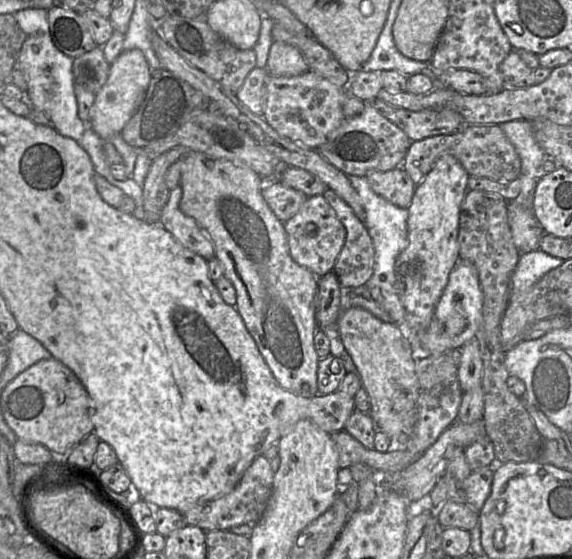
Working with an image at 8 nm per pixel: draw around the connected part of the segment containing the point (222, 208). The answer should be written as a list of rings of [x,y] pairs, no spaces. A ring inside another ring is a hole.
[[[188,151],[180,160],[182,198],[179,208],[192,217],[211,240],[214,257],[223,265],[223,276],[235,289],[235,308],[273,376],[284,390],[303,397],[318,395],[317,369],[320,358],[314,347],[314,334],[319,328],[316,320],[318,278],[291,258],[284,223],[276,217],[262,196],[266,181],[245,165],[200,152]]]

